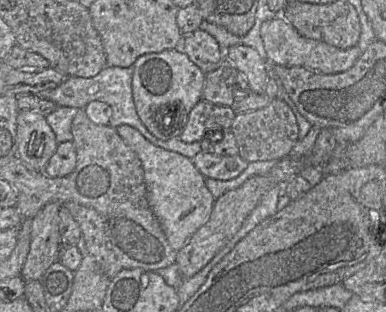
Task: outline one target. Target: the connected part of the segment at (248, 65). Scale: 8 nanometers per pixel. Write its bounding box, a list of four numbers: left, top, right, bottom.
[225,45,269,93]

